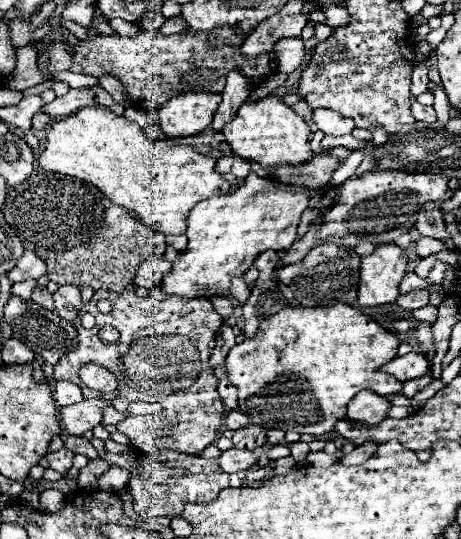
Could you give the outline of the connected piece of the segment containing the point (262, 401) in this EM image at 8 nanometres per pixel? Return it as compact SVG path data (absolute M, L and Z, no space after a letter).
M335 304L327 308L285 306L275 316L269 316L259 324L255 338L233 346L225 358L225 364L229 380L235 382L239 390L239 410L247 414L253 424L321 436L331 432L337 420L345 418L347 404L357 392L371 390L379 396L401 392L403 382L379 370L383 364L397 356L397 348L399 338L393 332L387 332L371 316L349 304Z

